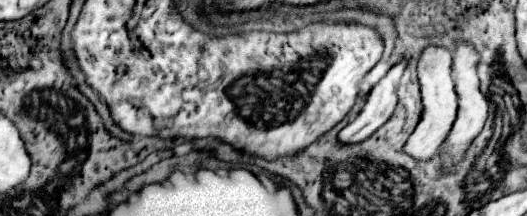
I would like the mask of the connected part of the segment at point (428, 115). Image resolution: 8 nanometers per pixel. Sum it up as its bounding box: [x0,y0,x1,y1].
[404,45,458,159]

